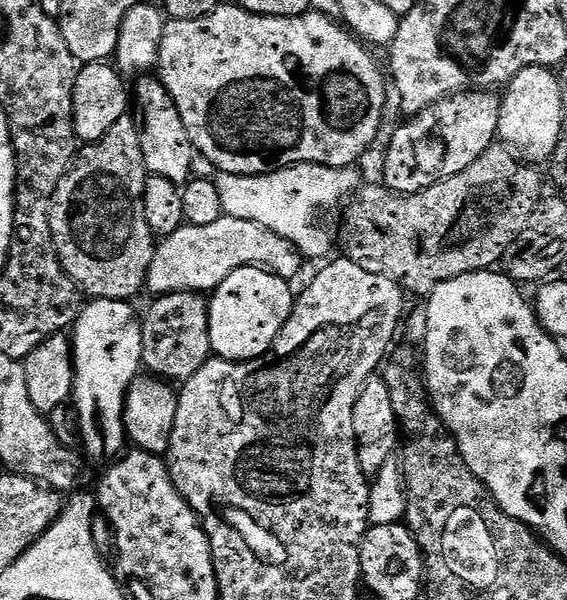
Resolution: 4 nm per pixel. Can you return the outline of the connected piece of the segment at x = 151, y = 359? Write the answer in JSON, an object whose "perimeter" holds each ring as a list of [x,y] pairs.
{"perimeter":[[[170,292],[159,296],[141,317],[143,336],[142,362],[147,373],[167,382],[185,382],[211,359],[208,318],[210,305],[201,292]]]}

